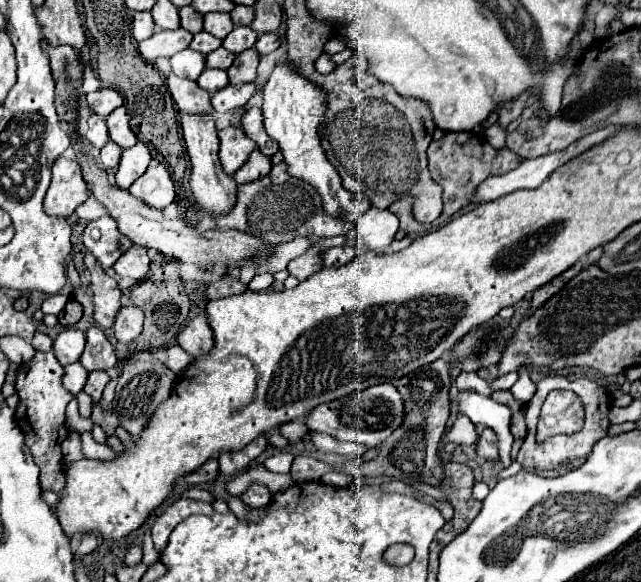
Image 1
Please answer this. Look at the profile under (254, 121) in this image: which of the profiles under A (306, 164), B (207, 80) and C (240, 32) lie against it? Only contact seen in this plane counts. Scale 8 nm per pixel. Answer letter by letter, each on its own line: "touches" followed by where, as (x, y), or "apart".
A: touches (266, 131)
B: apart
C: apart

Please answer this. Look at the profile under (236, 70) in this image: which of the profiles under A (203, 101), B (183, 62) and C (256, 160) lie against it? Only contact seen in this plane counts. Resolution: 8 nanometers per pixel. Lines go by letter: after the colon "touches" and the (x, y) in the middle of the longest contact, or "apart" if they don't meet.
A: apart
B: apart
C: apart

